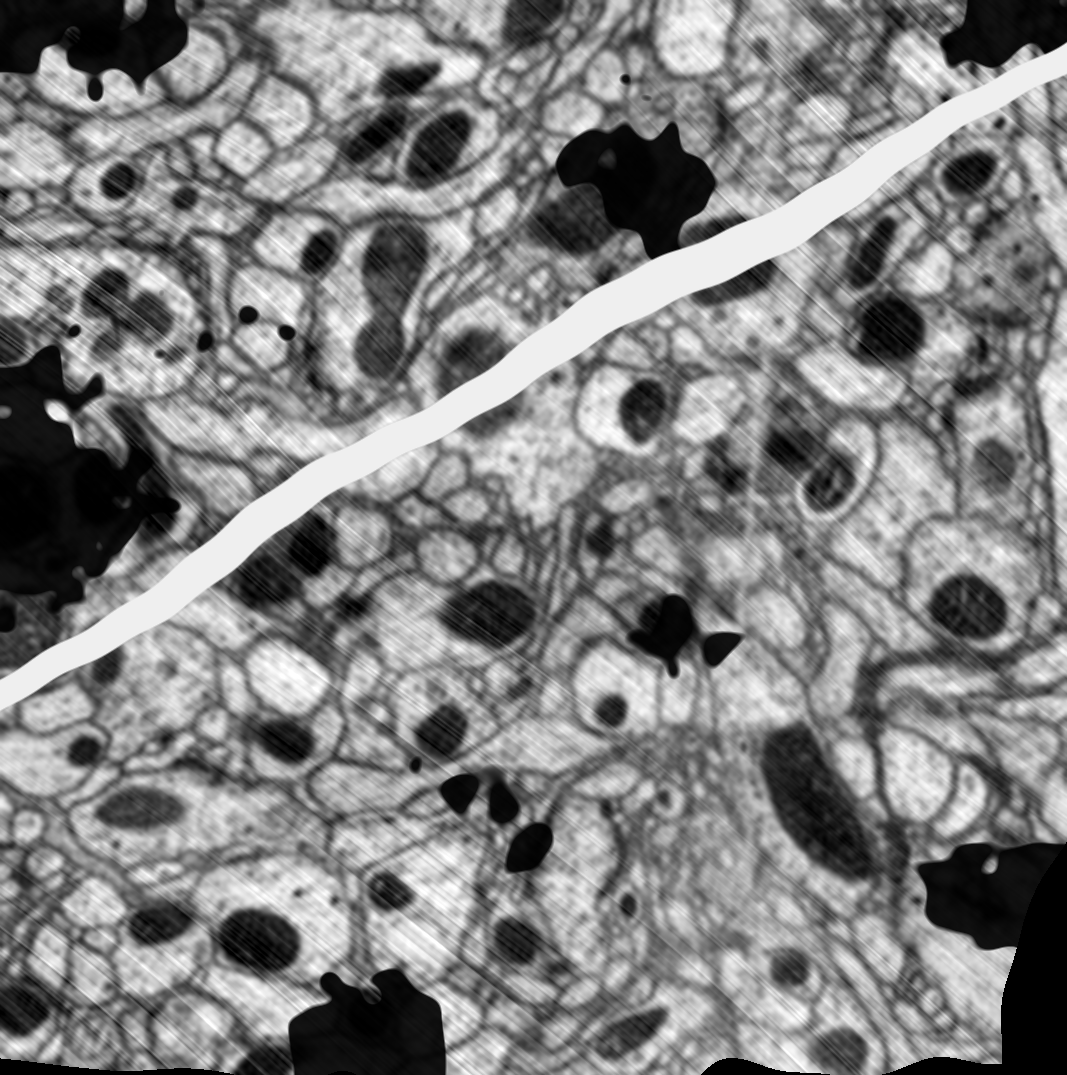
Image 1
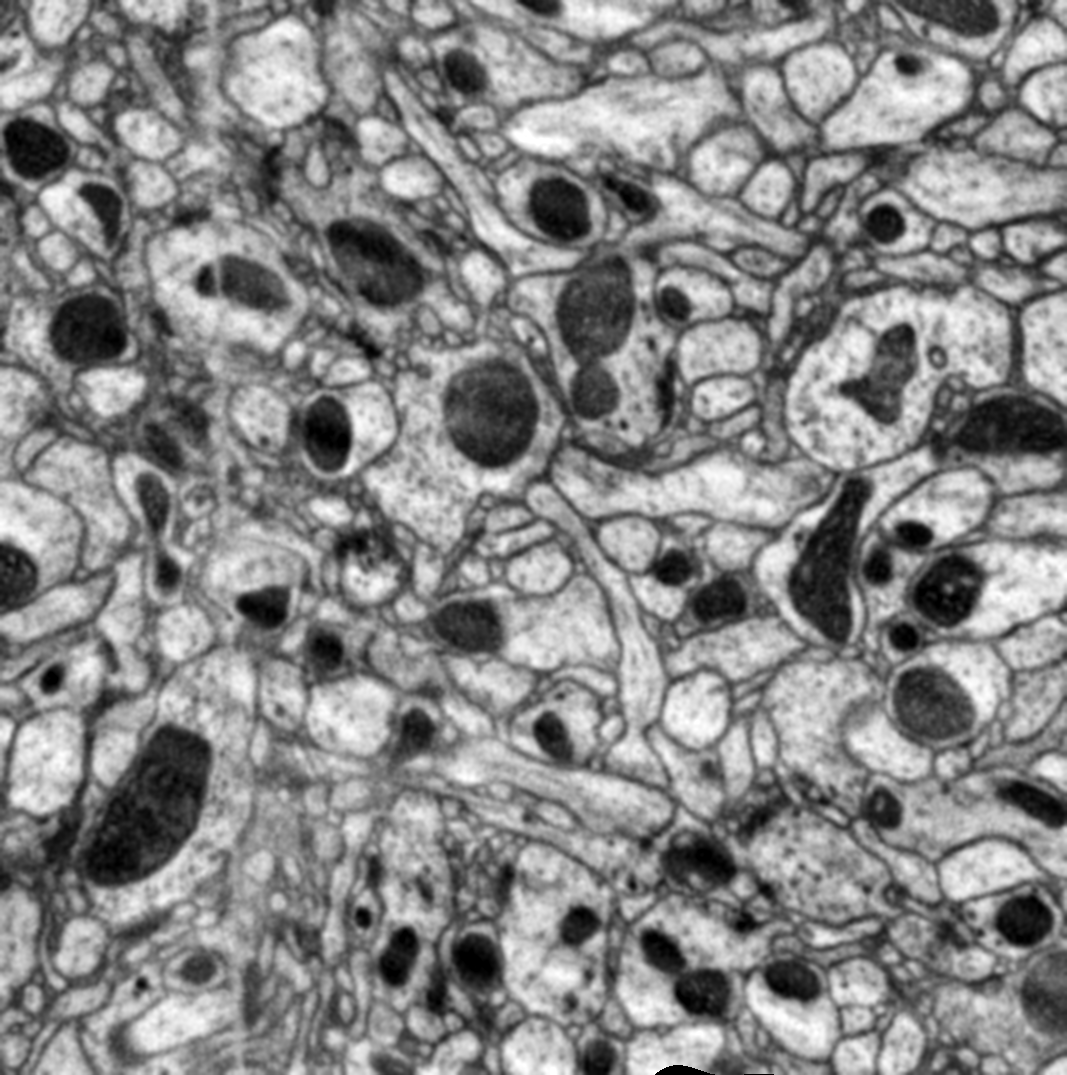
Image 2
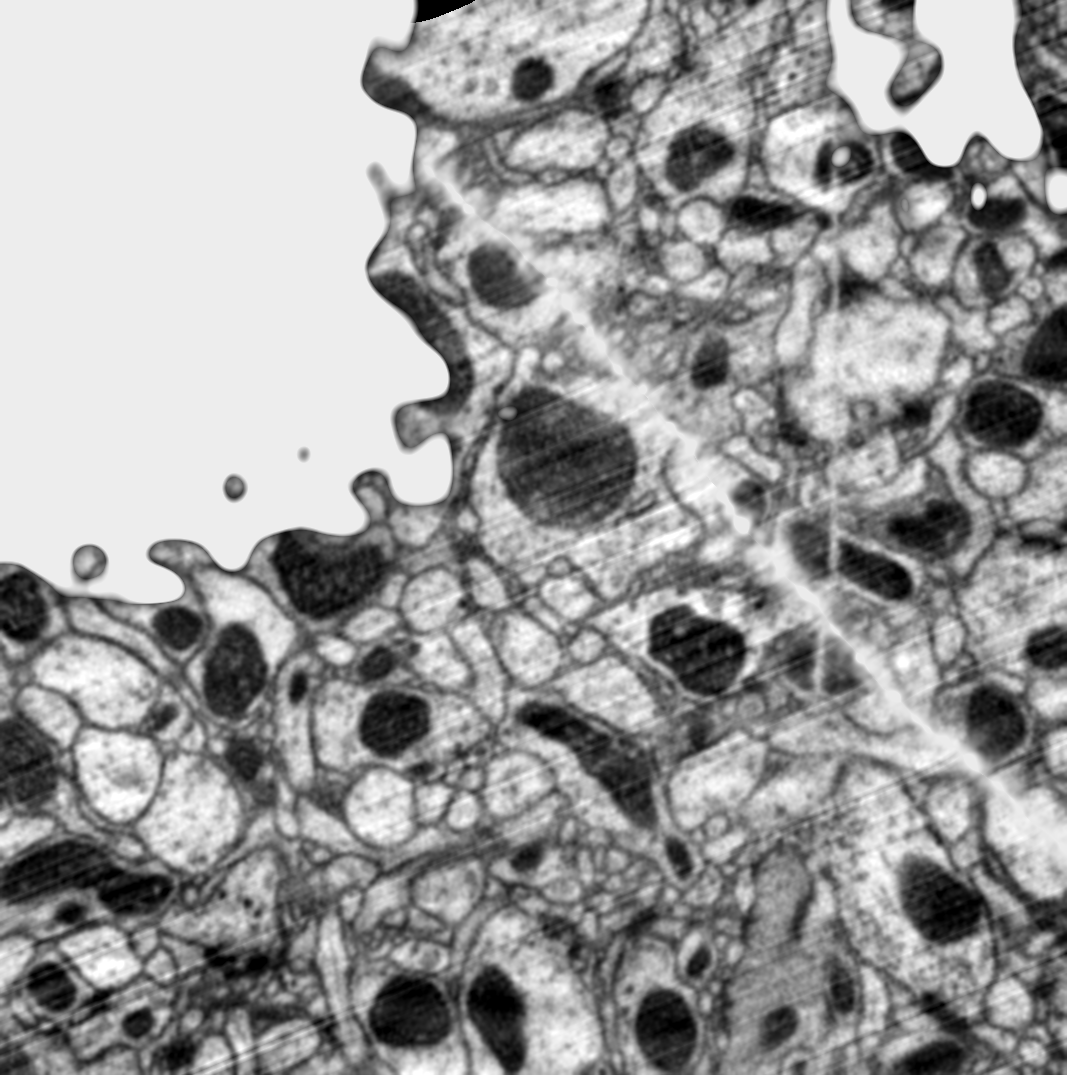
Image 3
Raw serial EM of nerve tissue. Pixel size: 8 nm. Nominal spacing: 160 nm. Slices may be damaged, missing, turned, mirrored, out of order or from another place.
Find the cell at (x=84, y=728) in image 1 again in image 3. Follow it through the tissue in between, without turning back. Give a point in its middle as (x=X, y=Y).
(x=68, y=882)

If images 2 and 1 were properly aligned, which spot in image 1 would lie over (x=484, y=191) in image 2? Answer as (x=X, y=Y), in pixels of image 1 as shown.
(x=520, y=121)

